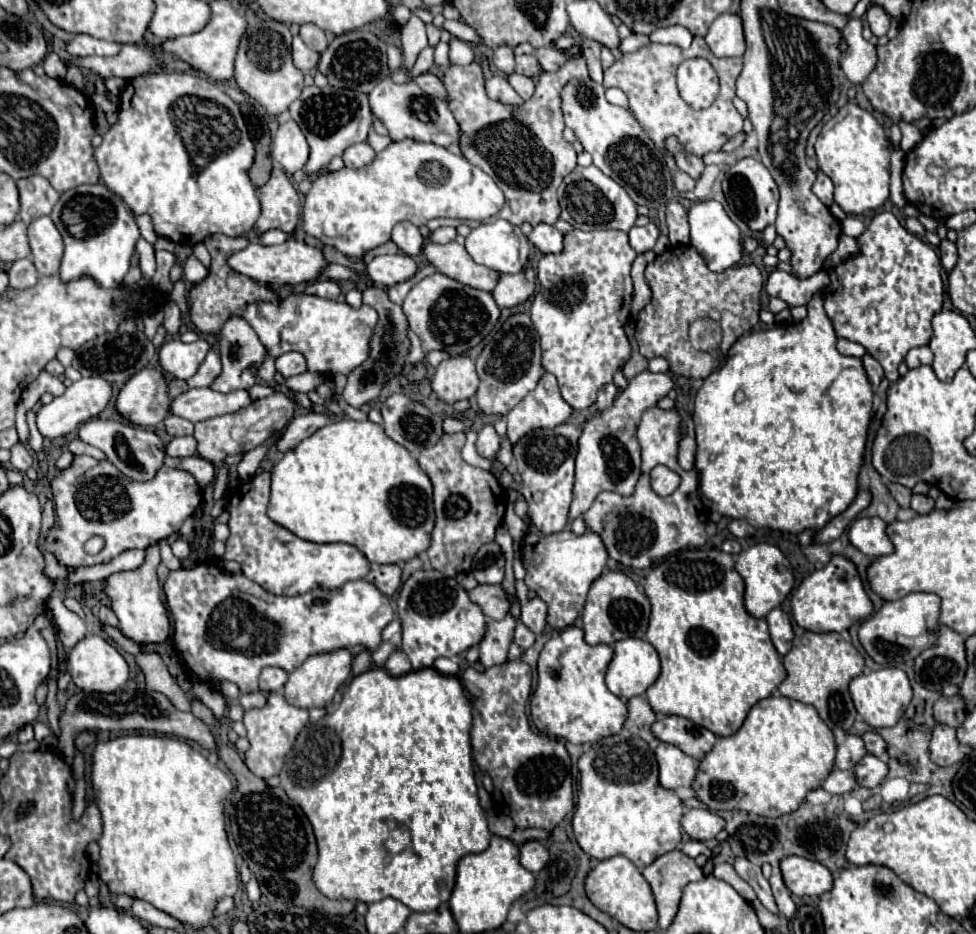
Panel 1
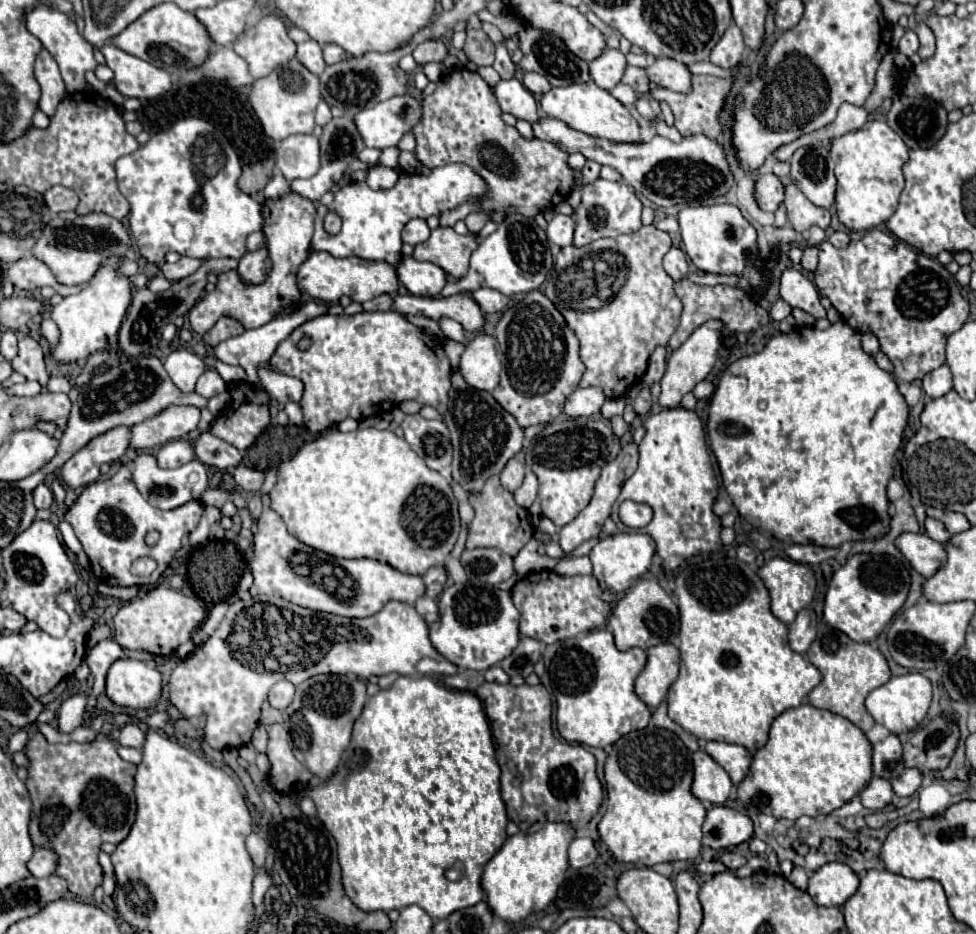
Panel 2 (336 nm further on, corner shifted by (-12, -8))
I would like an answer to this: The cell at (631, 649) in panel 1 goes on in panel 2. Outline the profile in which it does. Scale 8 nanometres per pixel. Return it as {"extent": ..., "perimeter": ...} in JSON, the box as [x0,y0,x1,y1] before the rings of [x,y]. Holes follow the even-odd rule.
{"extent":[636,644,680,710],"perimeter":[[[658,644],[648,650],[646,668],[636,678],[636,694],[652,710],[666,698],[670,686],[678,678],[680,652],[672,644]]]}

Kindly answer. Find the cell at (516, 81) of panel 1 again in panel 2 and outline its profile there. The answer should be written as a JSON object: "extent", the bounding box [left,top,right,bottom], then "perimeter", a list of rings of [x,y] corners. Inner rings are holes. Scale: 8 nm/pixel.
{"extent":[522,72,552,96],"perimeter":[[[524,72],[522,84],[524,84],[532,94],[536,94],[536,96],[542,96],[546,90],[552,88],[550,82],[548,82],[542,74],[538,74],[538,72]]]}

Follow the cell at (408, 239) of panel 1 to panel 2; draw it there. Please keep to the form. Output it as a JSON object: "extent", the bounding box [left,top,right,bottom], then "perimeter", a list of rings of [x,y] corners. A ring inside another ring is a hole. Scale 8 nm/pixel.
{"extent":[402,218,430,246],"perimeter":[[[422,218],[410,220],[402,230],[402,242],[406,242],[406,244],[416,246],[418,242],[426,242],[426,238],[430,238],[430,228],[428,228],[426,220],[422,220]]]}

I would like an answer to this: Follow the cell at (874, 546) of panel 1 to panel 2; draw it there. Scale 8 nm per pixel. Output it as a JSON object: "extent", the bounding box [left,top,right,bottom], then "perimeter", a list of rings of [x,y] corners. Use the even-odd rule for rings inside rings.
{"extent":[896,534,946,578],"perimeter":[[[902,534],[896,544],[912,568],[918,570],[924,578],[932,578],[946,562],[944,546],[926,534]]]}

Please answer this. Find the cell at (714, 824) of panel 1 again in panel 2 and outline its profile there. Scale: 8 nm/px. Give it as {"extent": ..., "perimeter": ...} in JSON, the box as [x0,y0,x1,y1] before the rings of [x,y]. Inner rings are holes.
{"extent":[702,806,752,850],"perimeter":[[[712,806],[702,826],[702,844],[712,850],[724,850],[752,838],[752,820],[728,806]]]}

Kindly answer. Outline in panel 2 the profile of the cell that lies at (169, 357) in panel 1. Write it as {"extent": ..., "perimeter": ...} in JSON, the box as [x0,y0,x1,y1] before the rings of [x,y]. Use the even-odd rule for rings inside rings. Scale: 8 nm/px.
{"extent":[164,350,206,392],"perimeter":[[[176,350],[166,358],[164,368],[166,368],[168,376],[172,378],[172,382],[182,392],[192,392],[198,376],[204,372],[206,366],[204,366],[204,360],[200,356],[196,356],[194,352]]]}

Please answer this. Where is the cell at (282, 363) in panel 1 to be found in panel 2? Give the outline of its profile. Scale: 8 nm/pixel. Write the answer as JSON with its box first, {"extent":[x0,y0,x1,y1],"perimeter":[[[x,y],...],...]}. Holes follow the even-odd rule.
{"extent":[258,366,304,404],"perimeter":[[[258,366],[258,378],[260,378],[262,388],[270,394],[272,400],[276,400],[280,404],[286,404],[290,400],[300,402],[304,386],[302,386],[302,382],[298,378],[274,372],[274,370],[266,368],[266,366]]]}

